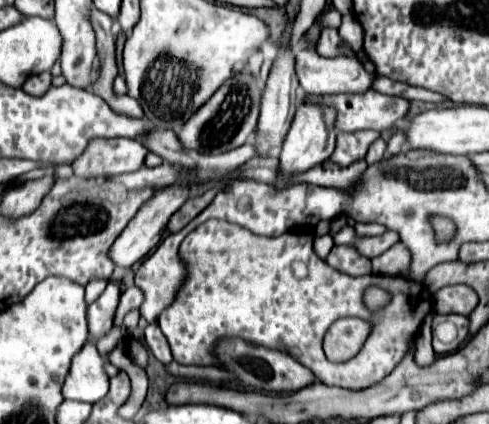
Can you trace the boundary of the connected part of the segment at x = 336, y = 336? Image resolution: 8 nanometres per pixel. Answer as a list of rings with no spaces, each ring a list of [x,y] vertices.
[[[341,318],[325,334],[325,348],[359,348],[359,342],[367,340],[373,324],[367,320]]]

